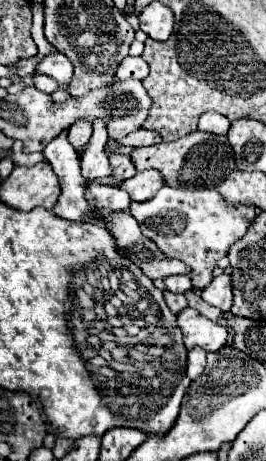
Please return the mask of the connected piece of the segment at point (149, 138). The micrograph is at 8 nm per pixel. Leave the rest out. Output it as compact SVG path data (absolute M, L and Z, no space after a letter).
M141 128L141 130L129 134L129 136L125 136L125 138L121 140L123 146L131 146L131 148L153 146L153 144L157 144L157 142L161 142L161 136L157 136L157 132L153 132L153 130L145 130L145 128Z

